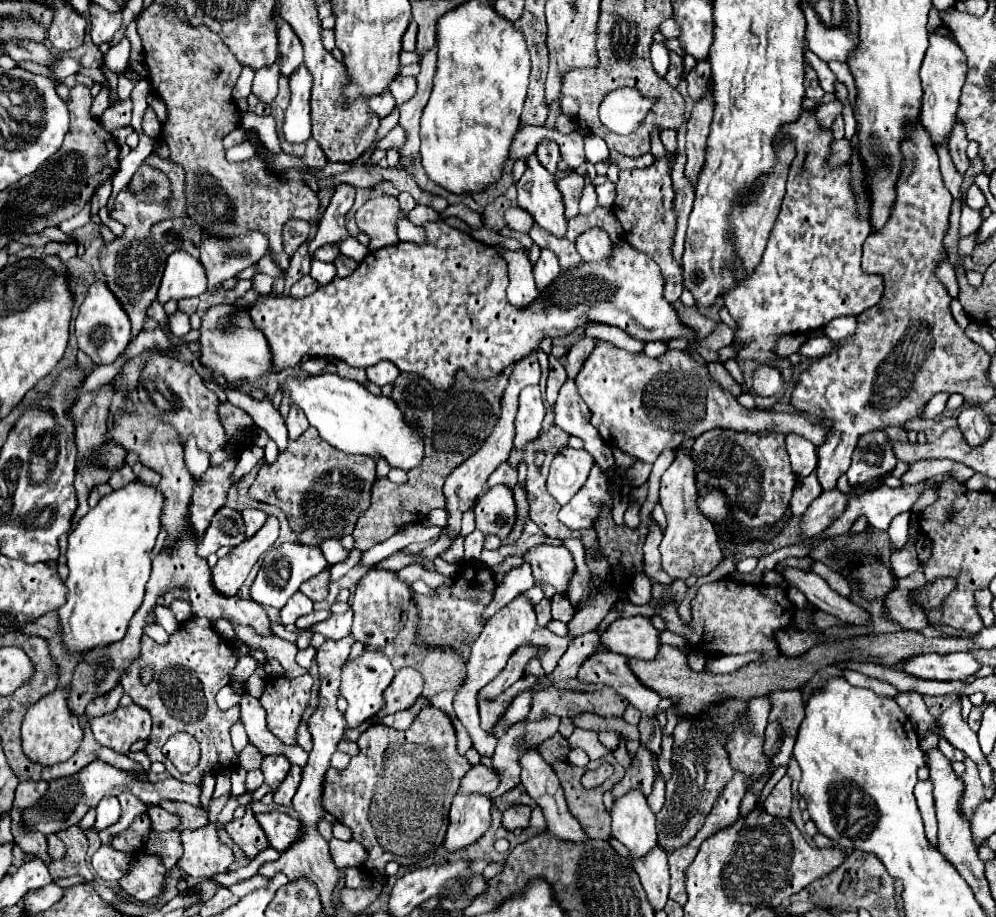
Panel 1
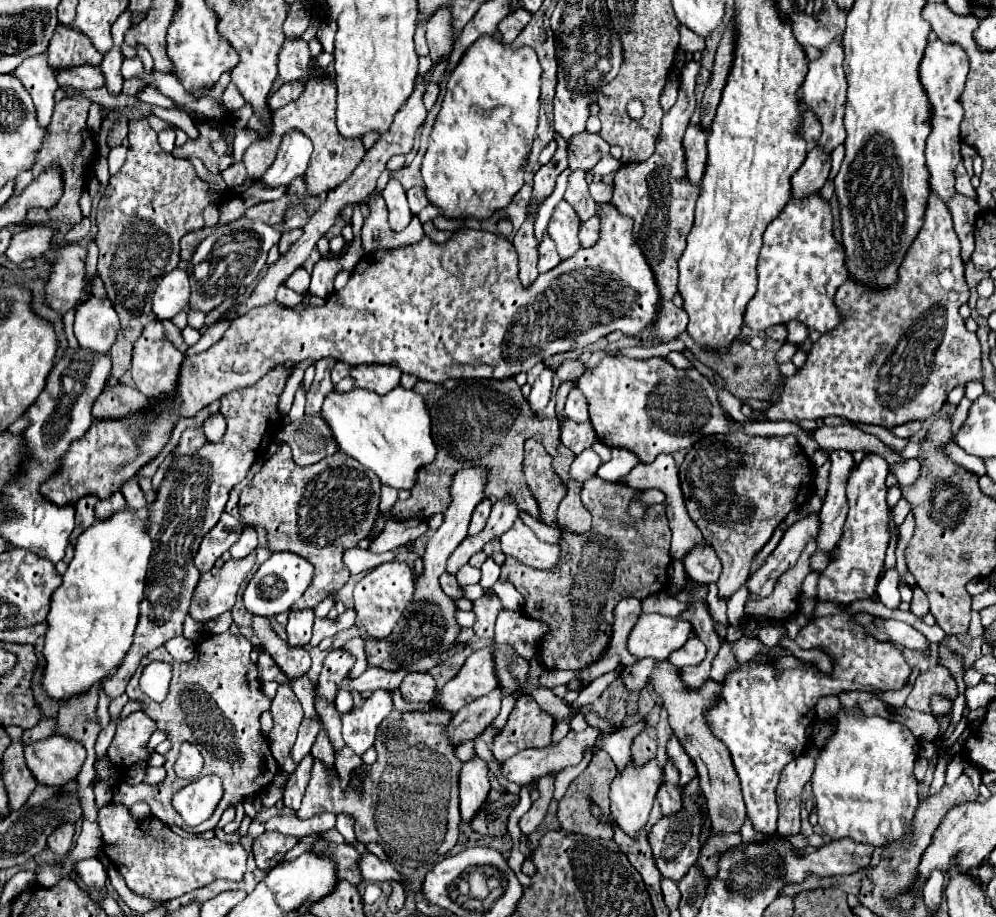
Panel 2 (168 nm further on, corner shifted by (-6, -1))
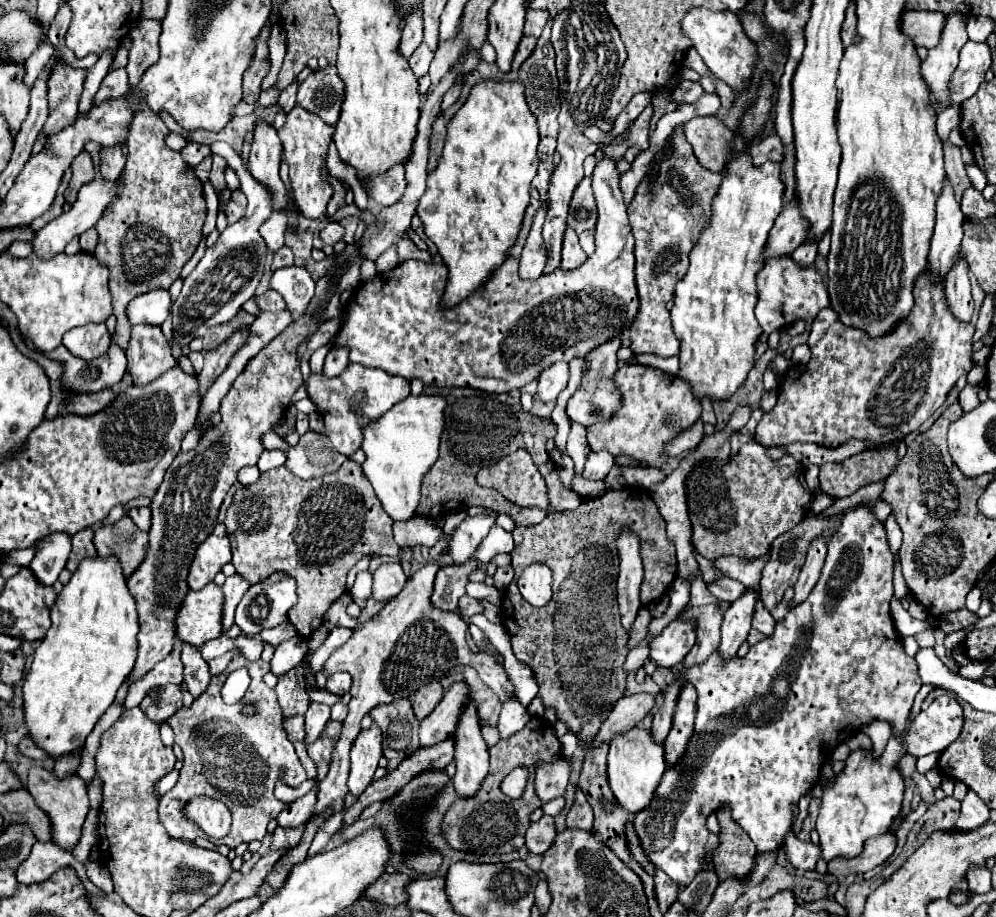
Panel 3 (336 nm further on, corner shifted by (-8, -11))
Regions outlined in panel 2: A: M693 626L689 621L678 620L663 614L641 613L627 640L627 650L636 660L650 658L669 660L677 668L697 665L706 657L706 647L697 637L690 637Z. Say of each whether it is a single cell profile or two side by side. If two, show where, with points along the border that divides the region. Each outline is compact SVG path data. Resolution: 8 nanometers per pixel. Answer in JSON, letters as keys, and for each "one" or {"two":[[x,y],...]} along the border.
{"A":{"two":[[689,636],[679,648],[674,650],[665,659]]}}

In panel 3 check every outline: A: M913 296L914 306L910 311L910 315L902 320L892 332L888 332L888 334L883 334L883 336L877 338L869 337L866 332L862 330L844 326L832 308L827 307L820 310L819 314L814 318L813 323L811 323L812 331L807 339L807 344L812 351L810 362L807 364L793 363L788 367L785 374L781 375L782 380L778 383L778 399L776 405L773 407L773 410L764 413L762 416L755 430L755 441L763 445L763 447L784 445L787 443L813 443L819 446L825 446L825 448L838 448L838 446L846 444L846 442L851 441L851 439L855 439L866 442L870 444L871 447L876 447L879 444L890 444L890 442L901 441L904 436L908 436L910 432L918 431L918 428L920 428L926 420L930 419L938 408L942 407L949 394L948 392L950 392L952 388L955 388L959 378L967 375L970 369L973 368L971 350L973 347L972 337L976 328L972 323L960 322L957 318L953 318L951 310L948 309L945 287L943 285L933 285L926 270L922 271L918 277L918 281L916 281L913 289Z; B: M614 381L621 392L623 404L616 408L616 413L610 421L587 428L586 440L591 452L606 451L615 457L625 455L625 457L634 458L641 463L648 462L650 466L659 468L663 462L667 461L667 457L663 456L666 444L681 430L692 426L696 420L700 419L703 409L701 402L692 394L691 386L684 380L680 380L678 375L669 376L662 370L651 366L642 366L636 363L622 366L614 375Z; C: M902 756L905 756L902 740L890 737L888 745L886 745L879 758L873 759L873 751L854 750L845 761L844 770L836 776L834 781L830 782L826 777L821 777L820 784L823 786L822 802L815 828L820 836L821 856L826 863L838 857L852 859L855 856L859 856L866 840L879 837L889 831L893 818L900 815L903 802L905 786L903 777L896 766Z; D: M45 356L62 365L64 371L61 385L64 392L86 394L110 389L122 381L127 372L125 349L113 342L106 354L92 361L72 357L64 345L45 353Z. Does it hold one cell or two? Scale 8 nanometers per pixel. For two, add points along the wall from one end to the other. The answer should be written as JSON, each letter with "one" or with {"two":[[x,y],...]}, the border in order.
{"A":"one","B":"one","C":"one","D":"one"}

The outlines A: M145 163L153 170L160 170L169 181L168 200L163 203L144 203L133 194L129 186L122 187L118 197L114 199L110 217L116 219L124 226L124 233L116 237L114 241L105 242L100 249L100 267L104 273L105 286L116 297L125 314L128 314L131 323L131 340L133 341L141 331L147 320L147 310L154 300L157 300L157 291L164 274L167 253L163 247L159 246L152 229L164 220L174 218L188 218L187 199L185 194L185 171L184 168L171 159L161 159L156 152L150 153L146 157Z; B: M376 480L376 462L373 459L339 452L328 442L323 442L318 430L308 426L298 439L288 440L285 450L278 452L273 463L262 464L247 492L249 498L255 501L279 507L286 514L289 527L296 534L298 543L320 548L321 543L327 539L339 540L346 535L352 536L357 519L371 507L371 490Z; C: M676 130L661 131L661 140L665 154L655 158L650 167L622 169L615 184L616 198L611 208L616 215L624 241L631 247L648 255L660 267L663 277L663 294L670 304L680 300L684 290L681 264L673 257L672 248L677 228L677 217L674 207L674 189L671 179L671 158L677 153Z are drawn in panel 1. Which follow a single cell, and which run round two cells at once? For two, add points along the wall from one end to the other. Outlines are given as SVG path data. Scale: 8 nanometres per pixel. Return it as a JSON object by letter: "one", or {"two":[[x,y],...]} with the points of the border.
{"A":"one","B":"one","C":"one"}

